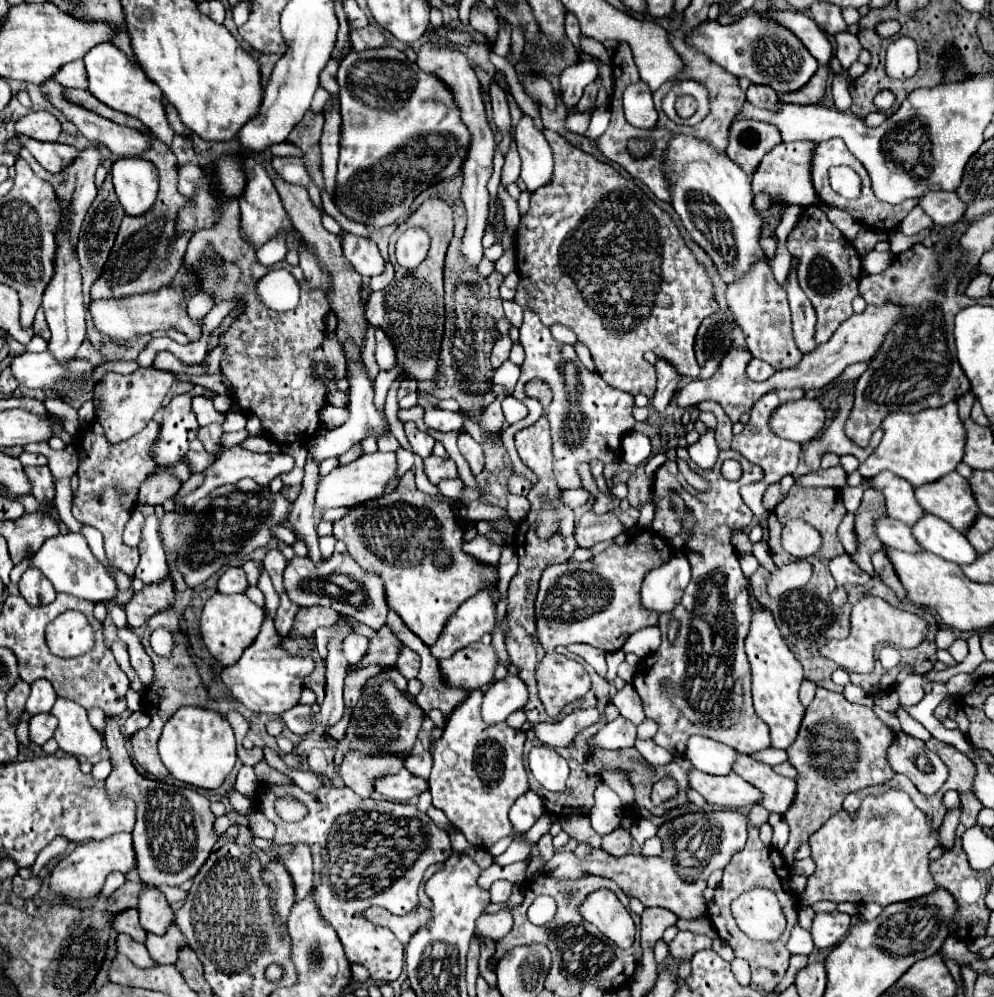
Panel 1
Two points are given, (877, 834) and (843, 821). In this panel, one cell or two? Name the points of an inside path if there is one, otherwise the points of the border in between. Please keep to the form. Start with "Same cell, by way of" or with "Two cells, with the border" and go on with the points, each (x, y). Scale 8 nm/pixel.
Same cell, by way of (857, 837)

